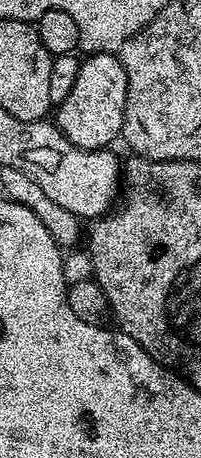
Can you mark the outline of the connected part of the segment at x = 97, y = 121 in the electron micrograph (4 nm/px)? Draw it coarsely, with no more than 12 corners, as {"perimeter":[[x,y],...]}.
{"perimeter":[[115,53],[81,61],[55,124],[81,149],[120,138],[127,71]]}

